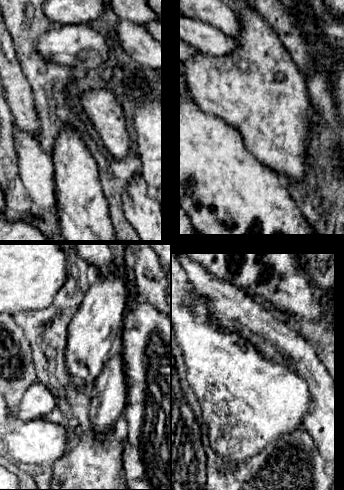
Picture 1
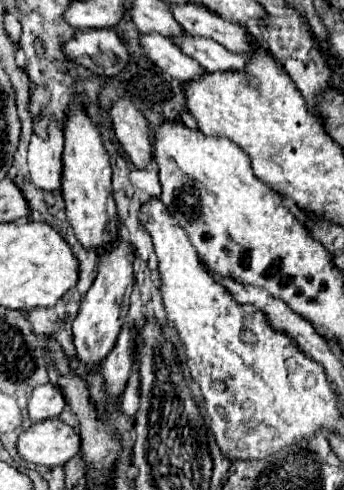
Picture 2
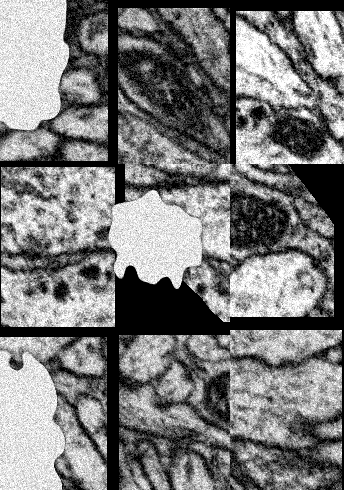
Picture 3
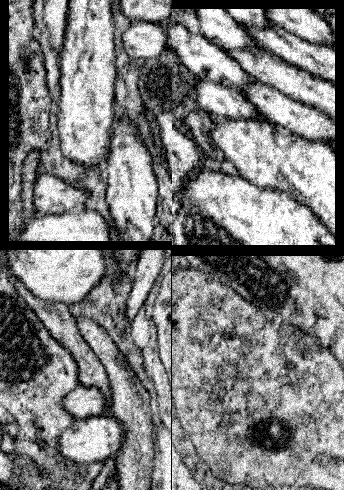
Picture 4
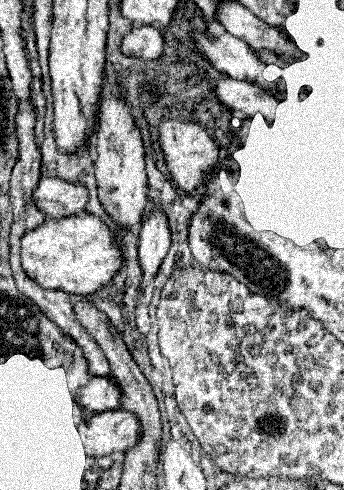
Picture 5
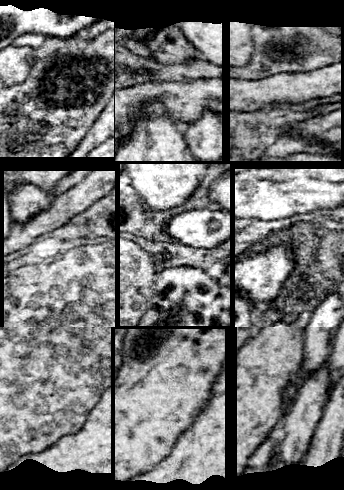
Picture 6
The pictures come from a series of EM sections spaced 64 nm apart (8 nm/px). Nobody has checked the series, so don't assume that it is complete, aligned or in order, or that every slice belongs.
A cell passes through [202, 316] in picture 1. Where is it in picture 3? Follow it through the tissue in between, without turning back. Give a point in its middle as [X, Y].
[10, 186]

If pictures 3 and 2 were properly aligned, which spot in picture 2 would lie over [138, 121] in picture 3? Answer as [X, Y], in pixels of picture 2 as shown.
[212, 442]

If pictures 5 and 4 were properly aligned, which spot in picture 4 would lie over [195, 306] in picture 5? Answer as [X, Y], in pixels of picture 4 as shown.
[194, 317]

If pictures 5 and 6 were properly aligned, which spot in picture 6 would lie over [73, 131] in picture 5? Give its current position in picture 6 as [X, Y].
[276, 136]

